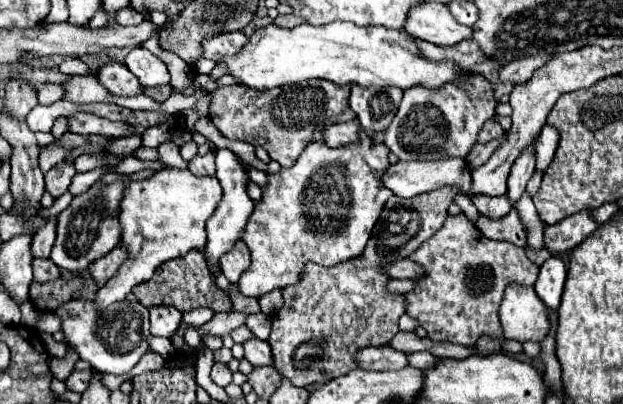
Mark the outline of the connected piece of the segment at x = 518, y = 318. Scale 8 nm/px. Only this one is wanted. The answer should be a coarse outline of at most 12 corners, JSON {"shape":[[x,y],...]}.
{"shape":[[509,284],[507,340],[541,342],[549,316],[533,286]]}

